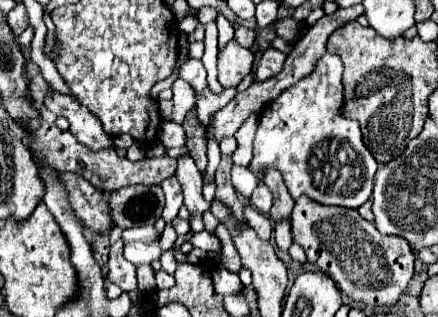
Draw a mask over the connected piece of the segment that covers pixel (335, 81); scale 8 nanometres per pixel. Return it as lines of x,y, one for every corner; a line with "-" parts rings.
325,53
317,61
311,75
303,77
285,89
275,101
271,101
271,105
263,107
249,169
261,179
261,167
277,167
293,199
307,195
323,205
357,209
371,197
373,177
379,163
363,145
359,123
341,117
341,73
341,59
337,55

